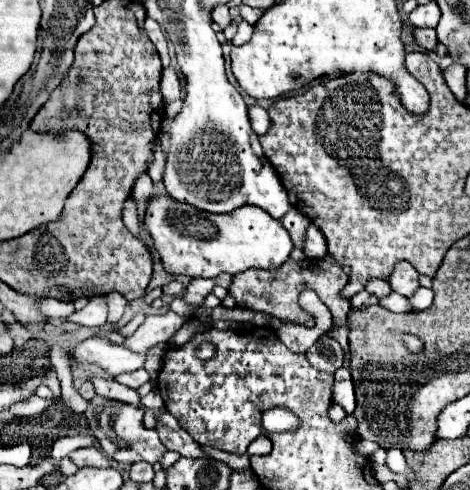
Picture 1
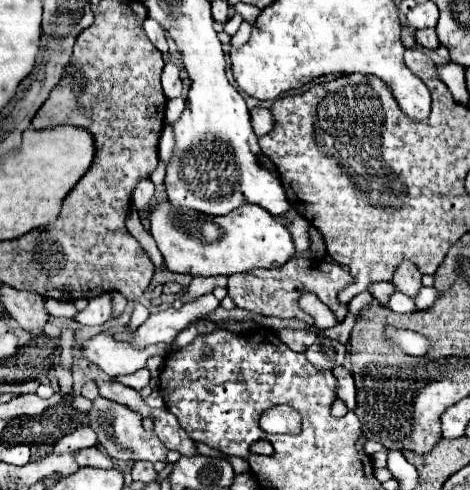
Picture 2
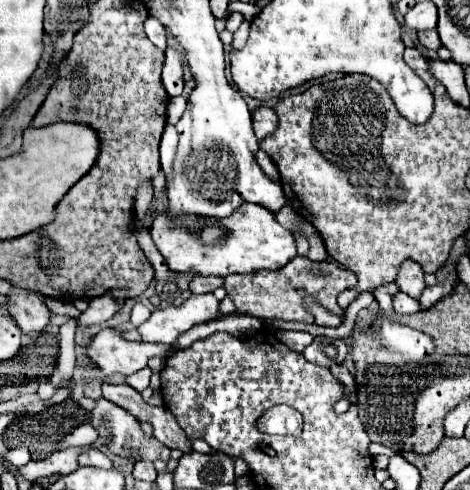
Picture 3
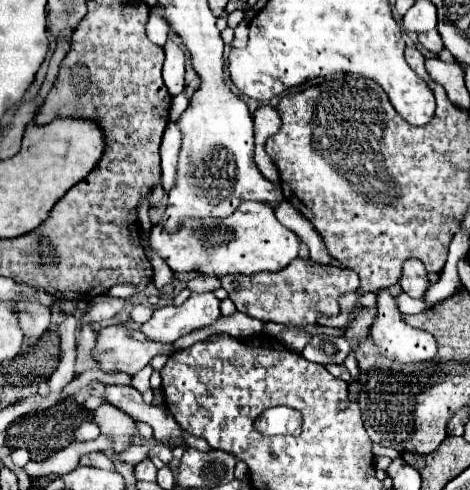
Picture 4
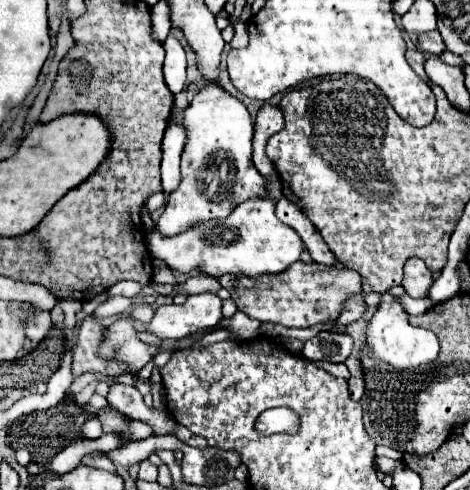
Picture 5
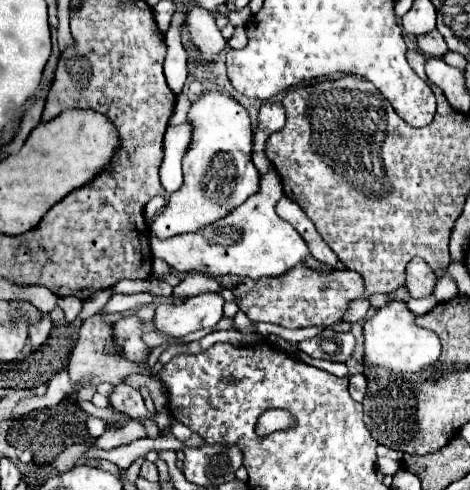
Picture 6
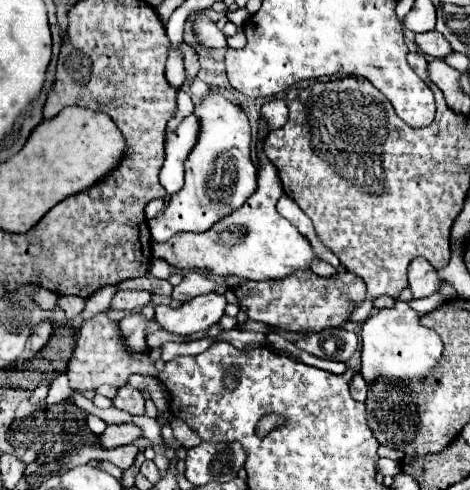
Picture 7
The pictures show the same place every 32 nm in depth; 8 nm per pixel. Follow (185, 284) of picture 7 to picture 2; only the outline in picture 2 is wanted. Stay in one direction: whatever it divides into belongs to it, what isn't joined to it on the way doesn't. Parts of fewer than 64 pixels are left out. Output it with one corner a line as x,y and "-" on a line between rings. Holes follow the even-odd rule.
200,276
200,278
192,278
192,282
190,282
188,290
184,292
182,300
184,302
192,302
192,300
212,292
216,286
224,286
226,288
226,284
228,284
228,276
216,276
216,278
214,276
212,278
202,278

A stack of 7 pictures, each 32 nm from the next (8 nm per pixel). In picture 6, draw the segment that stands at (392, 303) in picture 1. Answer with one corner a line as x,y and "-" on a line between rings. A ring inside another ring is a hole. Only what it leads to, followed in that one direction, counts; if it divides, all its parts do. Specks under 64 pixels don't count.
432,296
420,298
420,300
414,300
414,298
408,298
408,300
406,300
406,306
408,306
408,310
410,310
412,314
426,314
426,312
430,312
430,308
436,306
436,304
438,304
438,302
436,302

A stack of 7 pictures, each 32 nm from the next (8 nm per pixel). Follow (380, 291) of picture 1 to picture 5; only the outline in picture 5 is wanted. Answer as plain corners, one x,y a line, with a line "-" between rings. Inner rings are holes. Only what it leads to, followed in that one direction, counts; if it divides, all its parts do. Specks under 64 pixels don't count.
388,290
382,294
378,310
370,320
368,332
366,332
366,342
370,344
374,358
380,358
392,364
396,370
418,368
420,364
432,362
438,358
438,350
440,350
440,344
434,332
428,332
424,328
414,328
412,324
408,324
408,314
404,314
398,304
398,296
402,294
404,290

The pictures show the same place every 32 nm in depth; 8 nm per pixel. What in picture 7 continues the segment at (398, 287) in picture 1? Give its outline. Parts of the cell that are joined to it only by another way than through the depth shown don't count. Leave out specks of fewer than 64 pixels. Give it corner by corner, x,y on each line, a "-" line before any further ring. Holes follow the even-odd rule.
414,258
408,266
408,288
414,298
426,298
434,294
440,286
442,278
424,258

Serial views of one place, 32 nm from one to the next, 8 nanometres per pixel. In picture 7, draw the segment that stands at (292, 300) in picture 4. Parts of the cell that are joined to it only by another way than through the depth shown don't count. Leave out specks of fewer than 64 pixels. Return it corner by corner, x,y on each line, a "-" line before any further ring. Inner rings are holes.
296,270
294,274
280,280
254,282
240,276
228,276
226,286
236,294
240,308
250,320
272,324
286,330
324,330
336,328
348,320
352,306
366,298
366,286
360,276
338,270
334,276
322,278
312,270

